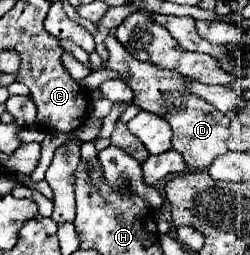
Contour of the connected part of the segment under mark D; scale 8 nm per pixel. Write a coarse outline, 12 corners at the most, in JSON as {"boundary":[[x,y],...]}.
{"boundary":[[113,34],[105,68],[129,74],[135,104],[171,124],[191,170],[227,152],[229,118],[179,72],[139,62]]}

